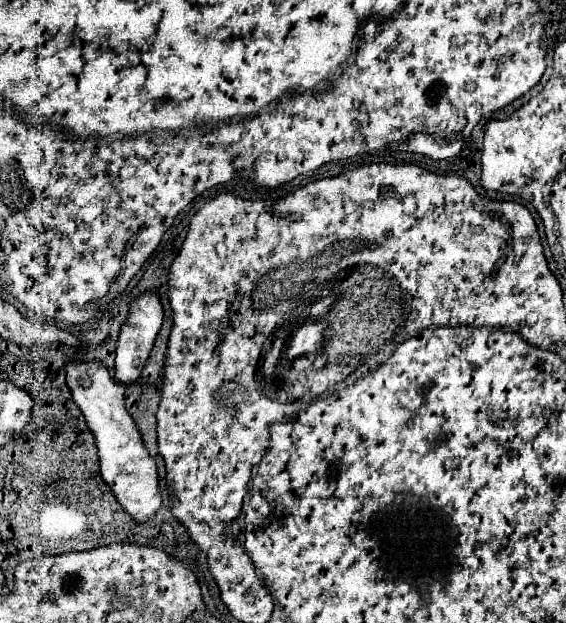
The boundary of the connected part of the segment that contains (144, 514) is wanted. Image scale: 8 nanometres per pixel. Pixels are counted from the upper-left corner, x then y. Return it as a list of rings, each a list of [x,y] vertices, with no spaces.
[[[68,362],[66,364],[66,382],[72,392],[74,402],[82,410],[88,428],[92,430],[100,454],[100,474],[104,482],[112,488],[114,496],[122,504],[122,508],[144,522],[156,514],[160,508],[160,490],[158,490],[158,476],[156,476],[156,462],[148,456],[142,438],[134,426],[134,420],[124,408],[124,390],[126,386],[116,382],[110,370],[98,362]]]

